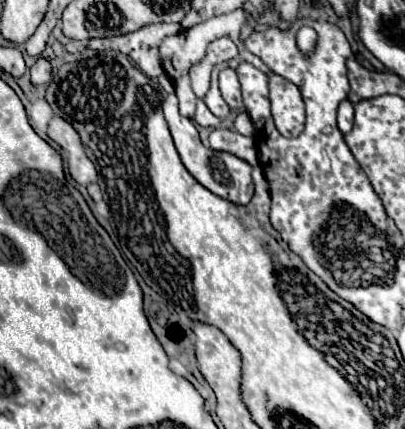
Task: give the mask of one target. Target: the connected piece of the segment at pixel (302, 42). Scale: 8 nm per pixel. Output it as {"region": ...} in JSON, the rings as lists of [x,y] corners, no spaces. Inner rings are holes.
{"region":[[[301,27],[301,29],[297,31],[297,47],[299,47],[305,55],[311,55],[315,50],[317,37],[317,33],[315,33],[311,27]]]}

